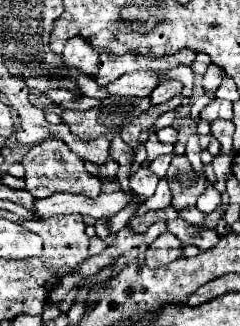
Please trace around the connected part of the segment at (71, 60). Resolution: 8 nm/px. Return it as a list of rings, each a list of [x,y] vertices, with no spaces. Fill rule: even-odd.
[[[71,38],[65,44],[61,58],[65,66],[73,66],[75,70],[81,70],[81,74],[89,74],[91,78],[97,76],[99,54],[93,50],[93,46],[85,38]]]

